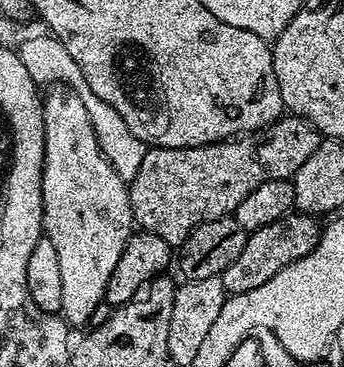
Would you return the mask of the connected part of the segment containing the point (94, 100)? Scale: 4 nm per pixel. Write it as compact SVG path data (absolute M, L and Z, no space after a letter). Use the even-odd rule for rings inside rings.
M42 35L31 36L23 45L18 45L17 51L21 62L25 62L25 67L28 68L29 74L35 79L36 84L66 86L75 92L77 98L81 98L81 102L85 102L85 110L89 110L89 118L93 122L97 142L101 146L105 158L113 166L113 170L117 170L119 177L128 182L137 178L137 169L140 168L141 161L145 158L148 145L143 144L141 138L137 138L137 134L133 134L133 130L129 130L129 126L125 126L125 118L121 118L121 114L117 114L117 110L113 110L113 106L109 106L109 102L101 102L101 98L97 98L97 94L93 94L93 90L89 90L80 68L77 67L77 62L73 62L73 57L69 55L69 50L65 50L65 46L61 46L61 42L54 36Z

